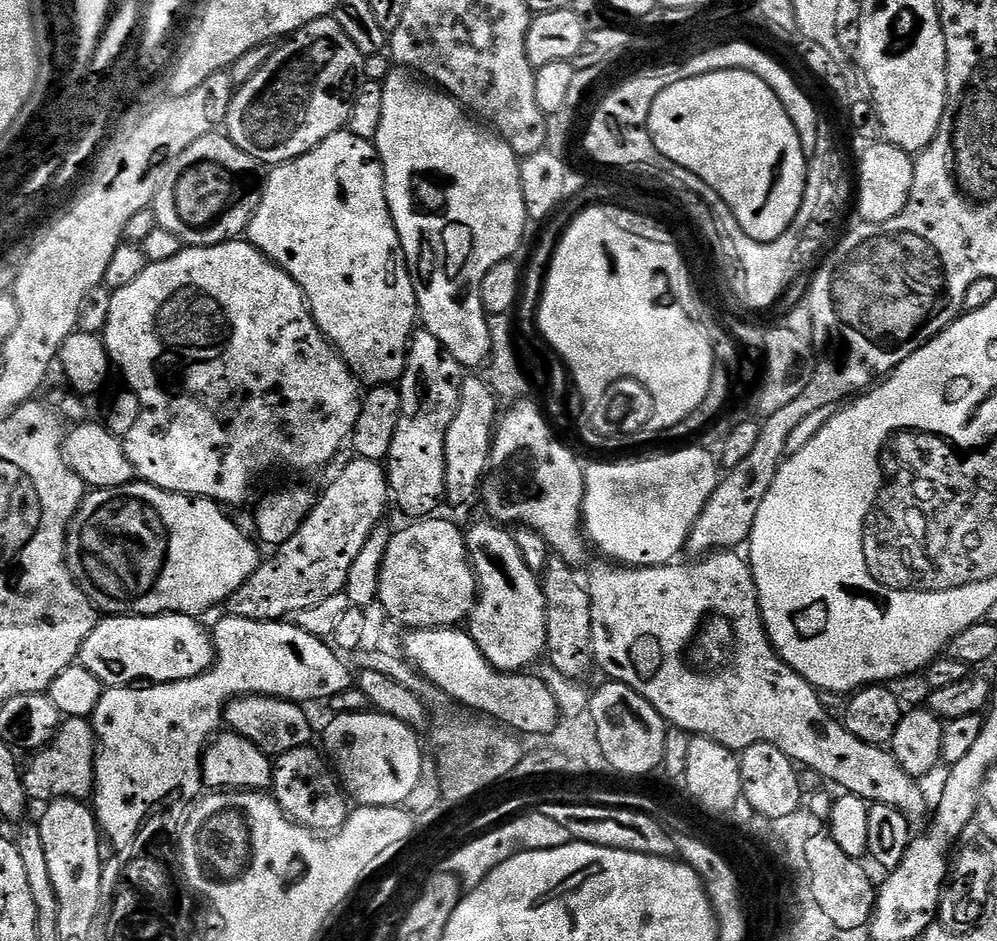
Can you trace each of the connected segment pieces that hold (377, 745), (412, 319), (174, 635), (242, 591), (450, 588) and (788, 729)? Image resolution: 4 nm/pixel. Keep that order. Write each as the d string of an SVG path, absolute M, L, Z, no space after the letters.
M375 710L333 715L331 719L324 728L323 751L345 793L360 806L403 806L418 786L422 762L426 759L425 753L420 753L417 729Z
M347 130L336 132L330 138L326 138L326 142L322 142L304 156L299 156L297 160L275 165L267 173L262 202L254 218L248 223L246 239L266 258L273 260L282 270L286 270L286 274L290 274L294 282L298 282L298 286L304 291L305 298L308 299L308 308L312 311L314 322L365 385L392 386L399 381L408 366L408 346L412 342L412 333L418 324L416 286L412 279L412 271L408 268L408 259L402 250L402 242L398 238L396 224L392 221L392 215L388 209L384 189L384 168L380 165L380 156L376 152L373 141L358 138Z
M164 613L156 616L109 616L103 617L90 632L80 651L78 660L90 670L105 687L129 687L141 682L169 684L188 681L212 668L216 660L211 633L200 624L197 617L180 613Z
M379 460L352 461L332 480L332 485L324 492L324 497L313 503L312 511L305 518L285 544L279 545L277 556L263 561L251 578L244 583L226 602L226 612L229 616L241 616L251 620L284 620L292 618L296 612L310 610L325 602L328 598L343 593L346 586L346 574L350 574L350 566L366 546L366 540L376 528L381 527L384 511L390 508L390 489L385 465Z
M420 518L415 522L408 522L408 525L399 532L393 531L392 541L388 543L386 558L382 562L382 574L380 575L380 594L378 597L379 607L384 609L384 614L389 621L397 620L405 624L405 629L415 630L417 628L454 628L463 625L469 619L469 613L476 605L477 582L476 574L473 572L472 562L469 560L468 550L465 547L465 533L459 532L448 520L436 520L437 518Z
M725 550L723 552L709 552L703 558L693 559L693 564L680 564L673 562L670 564L660 564L656 568L629 568L627 566L617 566L612 562L600 562L586 572L586 587L588 597L592 603L592 655L597 669L601 668L605 672L609 681L617 684L625 684L634 689L671 727L680 728L682 731L692 736L705 736L722 746L733 750L747 750L755 744L769 744L778 746L782 754L786 754L801 769L816 772L825 781L837 784L849 796L857 796L867 800L872 804L885 804L891 808L896 808L906 817L913 821L920 820L924 816L924 811L929 811L930 804L924 801L924 792L919 788L917 777L906 774L902 766L897 762L895 756L887 747L879 744L867 744L854 734L845 730L843 723L836 720L824 709L821 693L813 688L806 678L802 678L795 670L776 652L773 648L768 632L764 629L764 619L760 617L760 599L756 593L756 580L752 577L752 565L747 559L740 557L741 553L736 550Z

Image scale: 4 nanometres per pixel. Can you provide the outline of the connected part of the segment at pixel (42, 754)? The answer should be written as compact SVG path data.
M83 716L67 717L56 731L56 737L29 760L32 761L22 768L29 801L87 801L96 786L96 732L92 729L91 719Z

